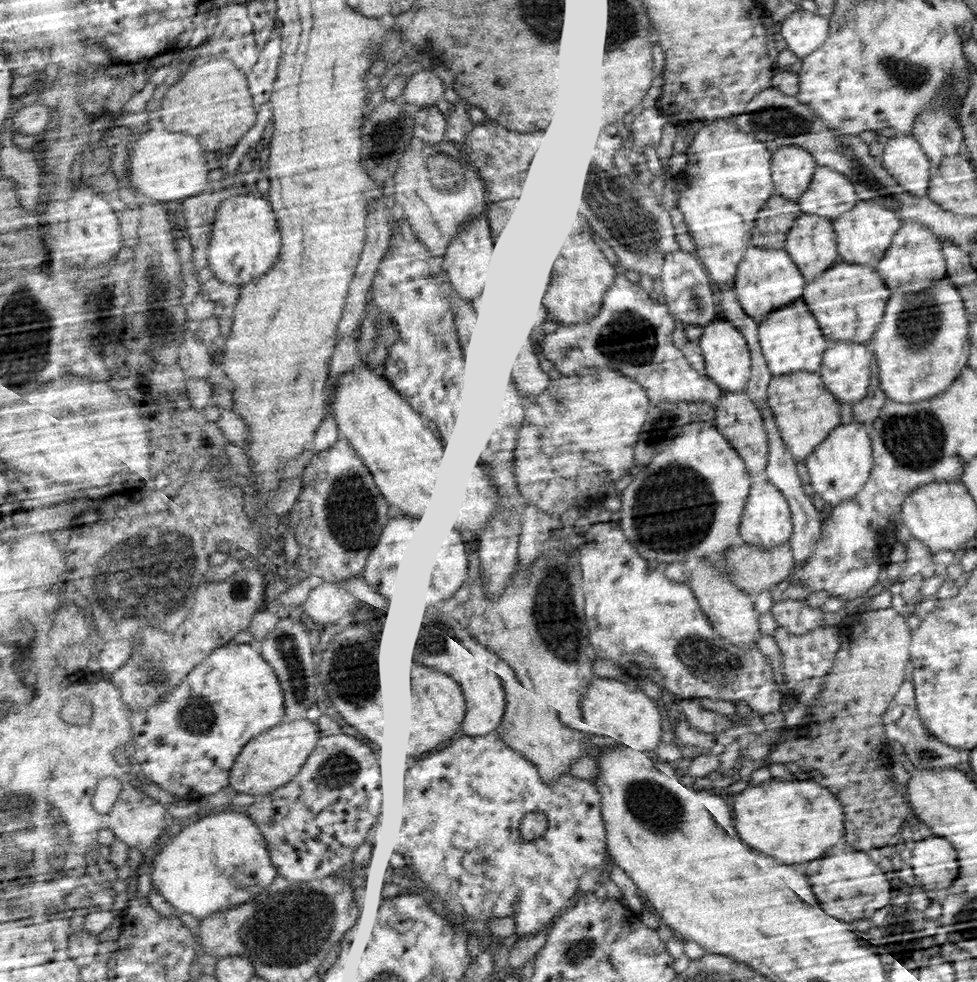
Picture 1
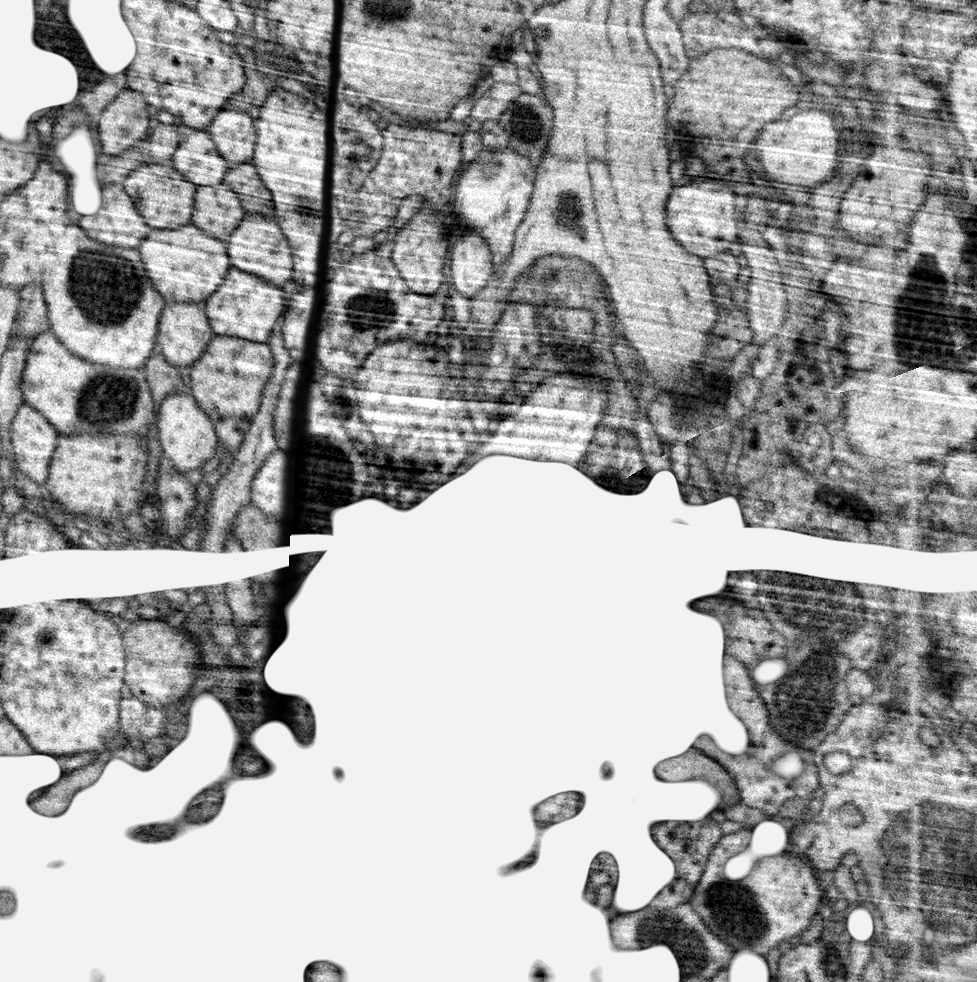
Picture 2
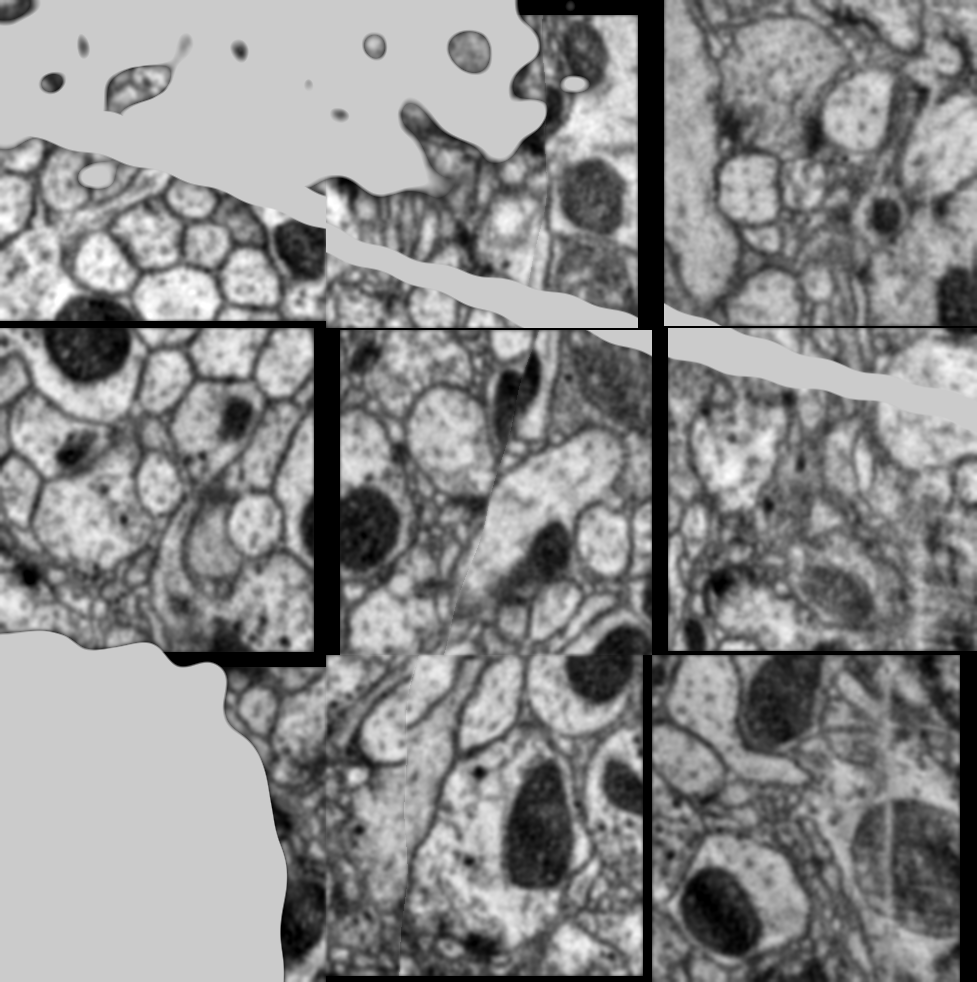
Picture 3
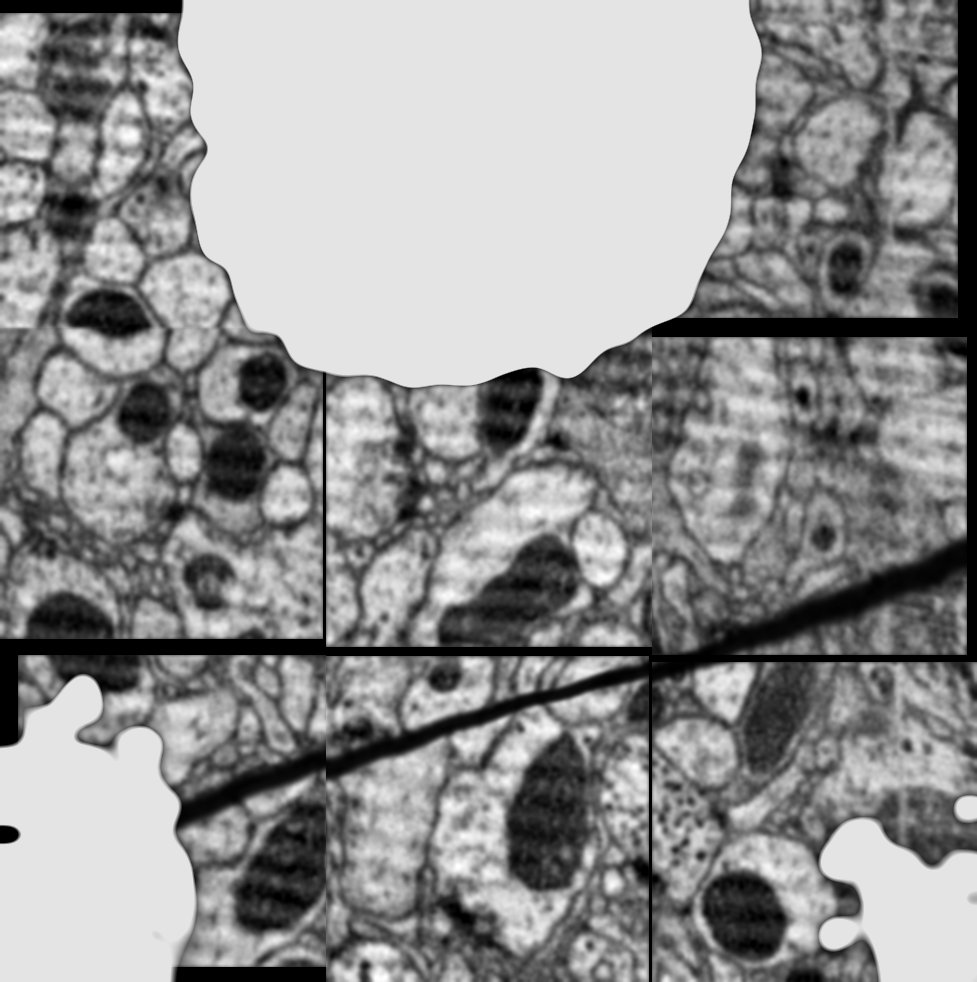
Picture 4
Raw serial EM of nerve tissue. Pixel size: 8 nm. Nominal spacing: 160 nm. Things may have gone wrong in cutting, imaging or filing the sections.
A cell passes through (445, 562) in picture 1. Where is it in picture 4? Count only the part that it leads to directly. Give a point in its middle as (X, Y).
(600, 548)

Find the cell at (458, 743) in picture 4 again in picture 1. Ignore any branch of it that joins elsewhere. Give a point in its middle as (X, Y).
(427, 639)

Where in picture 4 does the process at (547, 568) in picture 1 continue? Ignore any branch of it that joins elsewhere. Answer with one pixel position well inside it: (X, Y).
(390, 778)

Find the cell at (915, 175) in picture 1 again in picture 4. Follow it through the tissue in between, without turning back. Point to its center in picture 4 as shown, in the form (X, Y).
(126, 134)

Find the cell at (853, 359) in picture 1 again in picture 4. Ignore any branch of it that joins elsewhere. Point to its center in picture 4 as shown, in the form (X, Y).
(194, 333)

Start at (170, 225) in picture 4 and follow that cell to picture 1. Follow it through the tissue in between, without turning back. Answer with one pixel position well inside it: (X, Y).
(863, 235)

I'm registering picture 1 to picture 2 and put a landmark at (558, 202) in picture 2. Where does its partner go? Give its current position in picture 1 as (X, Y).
(374, 214)

